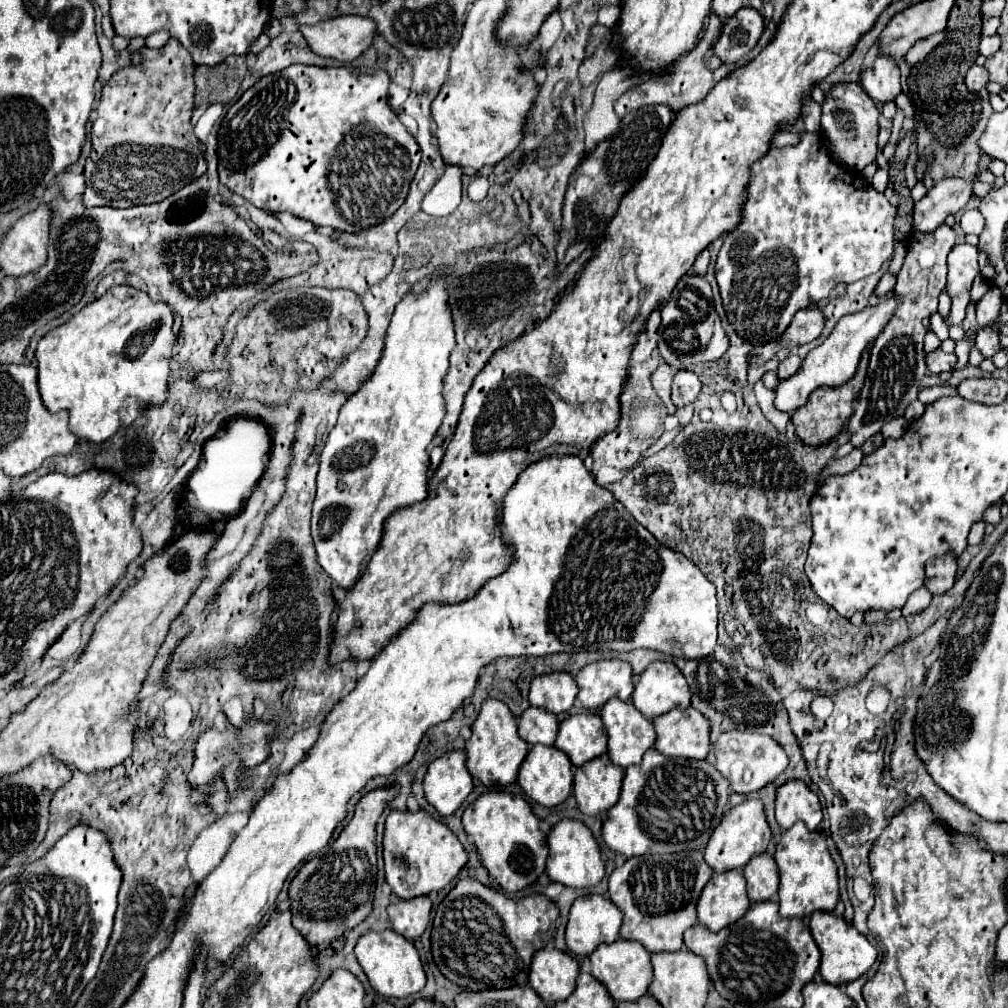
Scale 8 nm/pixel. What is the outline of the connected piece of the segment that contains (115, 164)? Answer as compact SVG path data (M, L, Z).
M170 38L168 44L158 50L142 48L140 52L142 62L152 62L152 76L148 72L140 82L140 76L132 74L132 68L122 68L102 88L102 100L96 110L98 118L92 124L92 154L84 168L84 206L88 208L130 208L136 204L154 204L172 196L206 172L206 160L190 124L194 110L194 62L190 52L176 38Z

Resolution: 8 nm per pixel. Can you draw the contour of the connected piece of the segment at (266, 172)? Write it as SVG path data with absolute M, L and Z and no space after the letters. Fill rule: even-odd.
M288 66L286 70L280 70L276 74L262 76L254 86L250 86L238 102L234 102L218 132L218 176L224 186L228 186L234 194L246 198L252 202L256 208L268 210L268 212L290 212L292 216L304 218L312 222L314 226L330 226L336 232L360 232L370 226L376 226L390 218L406 200L410 180L414 178L414 172L420 164L420 146L414 140L414 136L402 126L398 120L396 112L388 106L388 86L390 86L390 76L384 70L370 70L370 72L360 72L360 68L318 68L318 66Z

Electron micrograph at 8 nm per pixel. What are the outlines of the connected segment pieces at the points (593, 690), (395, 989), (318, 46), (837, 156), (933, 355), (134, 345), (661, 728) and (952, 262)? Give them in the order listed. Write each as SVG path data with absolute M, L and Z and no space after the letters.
M600 660L588 664L576 676L578 682L578 700L588 710L600 710L610 698L630 700L634 682L632 668L624 660Z
M394 930L366 932L364 936L360 936L354 952L370 980L370 986L382 996L404 998L404 996L420 992L426 984L426 974L424 974L418 950L414 948L412 942L408 942L404 936L398 936Z
M334 16L314 26L302 28L310 50L324 58L350 62L370 48L376 32L374 20L362 16Z
M838 84L826 98L822 106L822 132L824 140L830 146L830 154L838 164L862 172L868 164L876 160L878 152L878 116L880 110L864 88L858 84Z
M936 350L936 352L930 352L926 356L926 366L932 374L940 374L940 372L946 372L946 370L952 370L956 364L956 354L946 354L942 350Z
M112 286L104 296L84 306L68 322L52 328L36 348L38 362L38 386L40 396L48 412L68 410L70 430L74 436L92 442L104 442L126 424L138 418L148 402L162 404L166 398L168 378L168 350L174 348L174 316L164 302L152 302L152 298L132 286Z
M692 706L686 710L666 712L666 716L658 716L658 720L654 720L654 728L658 734L654 748L664 756L704 760L710 752L710 720Z
M960 244L948 254L948 296L952 300L950 314L946 316L948 326L958 326L966 318L966 306L970 302L970 288L978 276L978 248Z

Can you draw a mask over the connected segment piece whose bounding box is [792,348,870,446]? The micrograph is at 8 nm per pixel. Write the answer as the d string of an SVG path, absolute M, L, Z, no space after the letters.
M866 348L866 352L860 358L856 376L852 376L852 380L848 380L842 386L834 386L834 388L816 388L810 398L808 404L798 408L798 412L792 414L792 422L796 428L796 434L800 436L800 440L804 444L810 446L822 446L826 442L830 442L830 438L838 436L840 430L844 428L844 422L848 422L848 418L852 416L852 402L858 396L858 392L864 386L864 378L866 378L866 370L868 370L868 360L870 360L870 348Z

